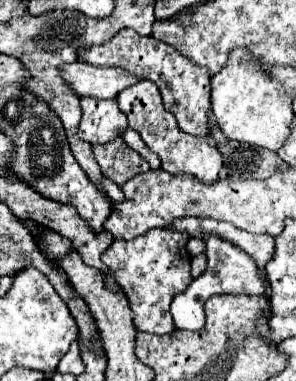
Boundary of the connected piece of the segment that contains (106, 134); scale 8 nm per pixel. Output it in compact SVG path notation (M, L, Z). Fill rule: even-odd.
M81 100L83 118L79 124L79 138L89 144L105 144L111 142L127 130L125 114L119 110L117 100Z

